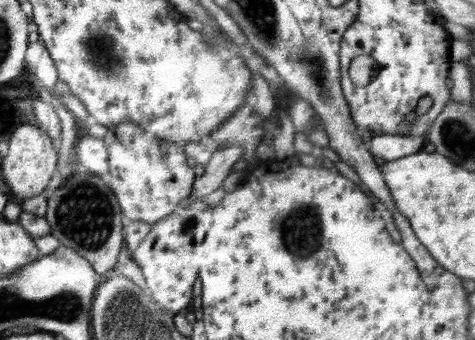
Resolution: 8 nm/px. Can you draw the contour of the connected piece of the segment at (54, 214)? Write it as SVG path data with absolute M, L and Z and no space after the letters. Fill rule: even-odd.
M79 167L63 185L51 192L47 205L45 219L52 236L89 260L98 273L99 280L111 274L123 249L125 220L117 197L107 185L106 179Z

